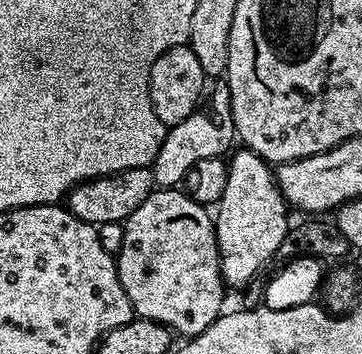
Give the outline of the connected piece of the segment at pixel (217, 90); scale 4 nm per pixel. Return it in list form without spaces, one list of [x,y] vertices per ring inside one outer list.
[[[225,81],[212,82],[209,87],[209,97],[210,95],[211,115],[206,115],[203,109],[198,109],[185,121],[181,121],[180,124],[166,128],[161,141],[161,149],[157,149],[157,157],[151,162],[150,166],[151,176],[155,178],[155,182],[160,188],[178,188],[182,184],[179,182],[187,174],[190,176],[196,168],[203,165],[198,165],[198,163],[203,163],[206,159],[215,159],[218,155],[225,154],[224,156],[226,156],[232,150],[231,142],[236,142],[237,136],[233,113],[231,112],[229,85]]]

